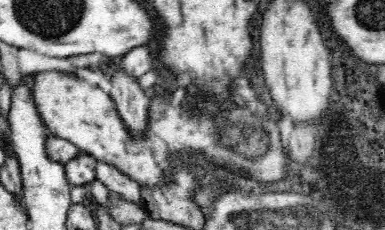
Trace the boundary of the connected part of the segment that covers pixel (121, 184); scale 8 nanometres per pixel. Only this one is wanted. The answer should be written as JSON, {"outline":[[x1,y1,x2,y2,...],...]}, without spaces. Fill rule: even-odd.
{"outline":[[97,160,95,170,97,179,102,181,109,190,120,194,128,202,141,204,141,207,145,209,141,200,140,184,137,181,122,173,116,166,104,161]]}

